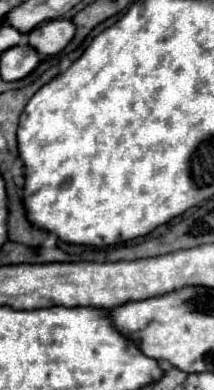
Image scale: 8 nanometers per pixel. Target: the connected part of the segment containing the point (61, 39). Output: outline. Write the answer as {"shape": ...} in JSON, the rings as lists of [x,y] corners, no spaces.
{"shape":[[[55,19],[27,33],[29,45],[41,55],[57,55],[75,35],[75,25],[69,19]]]}

